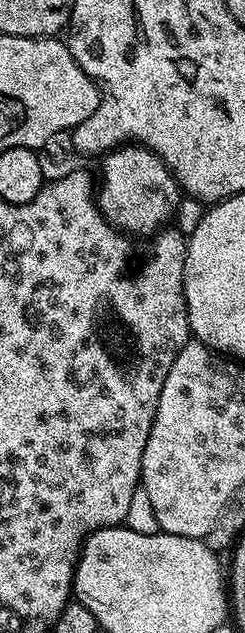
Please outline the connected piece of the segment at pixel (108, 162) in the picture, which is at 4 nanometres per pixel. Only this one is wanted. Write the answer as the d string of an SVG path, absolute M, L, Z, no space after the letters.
M134 143L112 149L102 161L103 170L99 177L97 173L97 204L103 218L116 229L139 239L160 232L178 211L181 198L179 182L171 174L169 166L153 150Z

